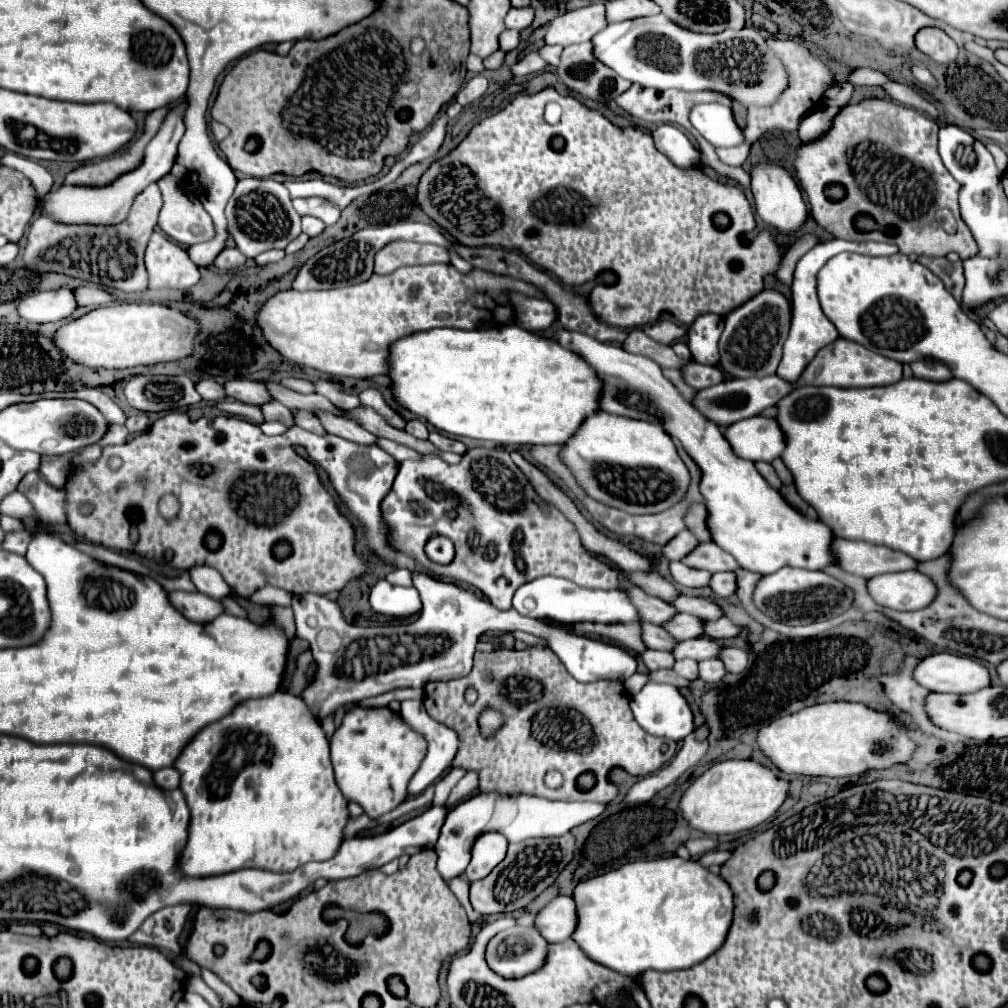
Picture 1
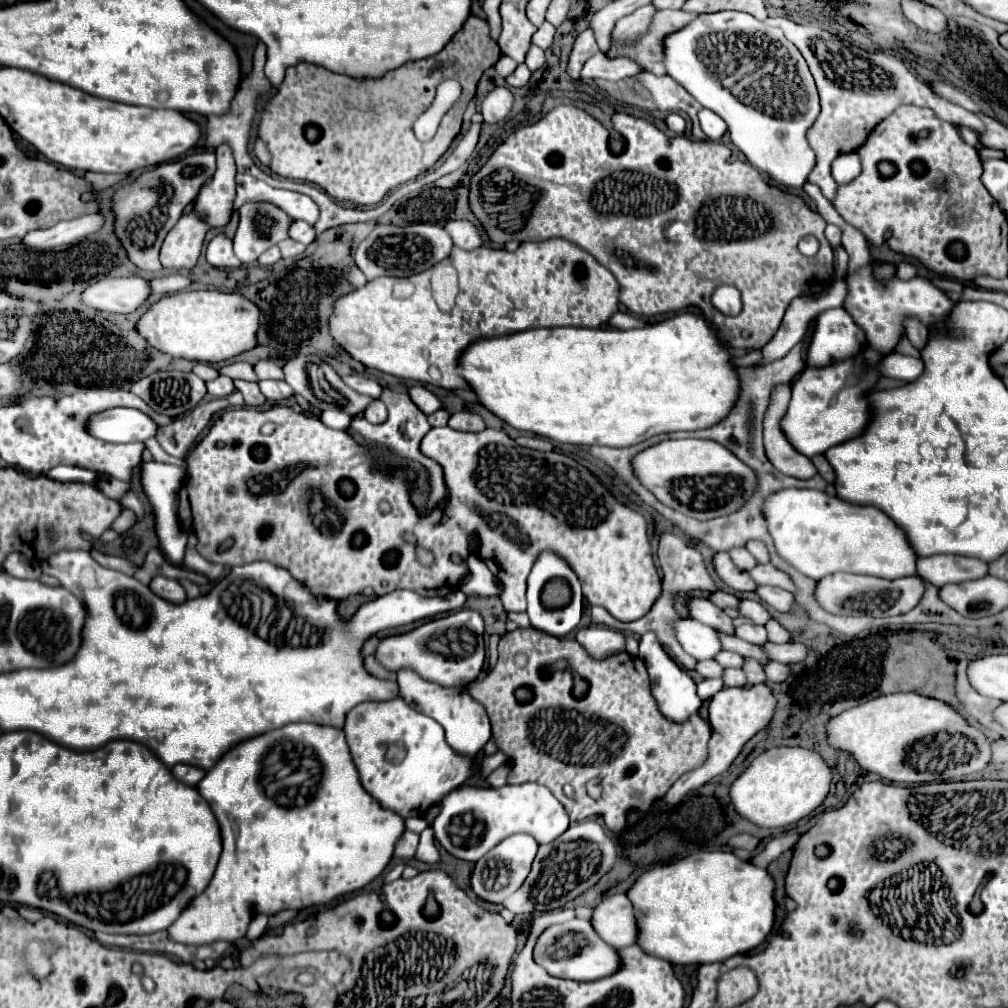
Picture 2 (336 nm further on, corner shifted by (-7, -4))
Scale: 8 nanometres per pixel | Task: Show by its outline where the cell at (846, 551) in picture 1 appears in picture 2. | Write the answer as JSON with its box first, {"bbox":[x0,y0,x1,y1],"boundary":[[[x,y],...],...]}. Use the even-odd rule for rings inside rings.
{"bbox":[917,555,987,587],"boundary":[[[931,555],[917,559],[917,575],[943,587],[947,583],[963,583],[987,575],[987,563],[977,557],[963,555]]]}

